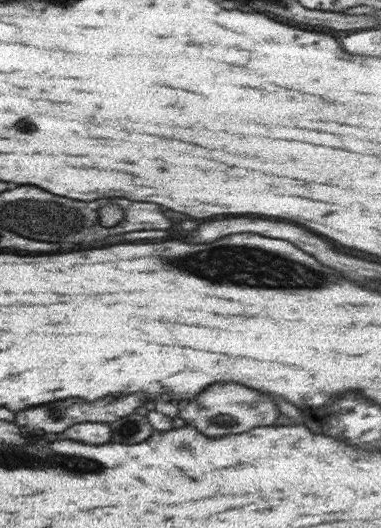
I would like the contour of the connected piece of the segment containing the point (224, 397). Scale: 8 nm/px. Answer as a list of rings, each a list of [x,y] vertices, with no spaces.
[[[220,382],[208,386],[196,400],[180,402],[180,418],[186,420],[186,424],[194,426],[198,432],[206,436],[226,436],[226,434],[240,434],[248,432],[256,426],[270,426],[278,418],[278,408],[270,400],[268,394],[256,392],[252,388],[240,386],[236,382]]]

